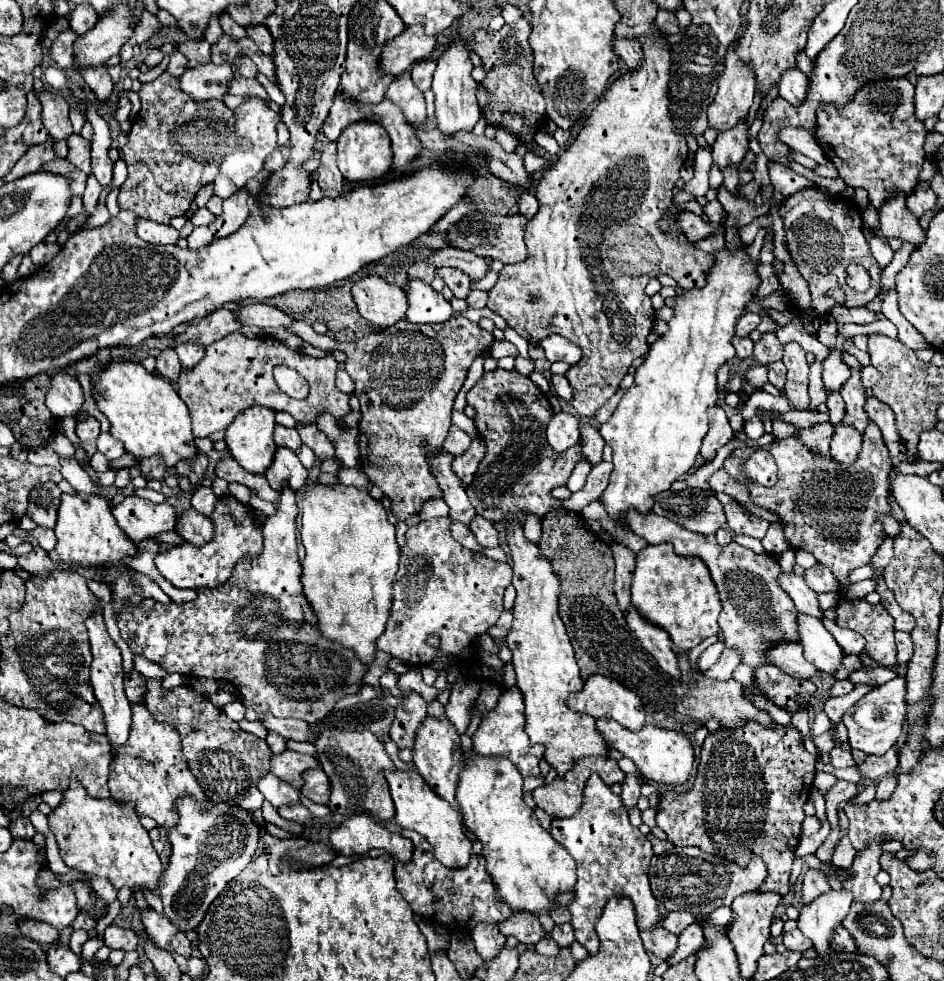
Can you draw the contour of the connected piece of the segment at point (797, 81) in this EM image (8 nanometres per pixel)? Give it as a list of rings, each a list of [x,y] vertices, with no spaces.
[[[797,67],[793,71],[785,71],[779,79],[779,95],[787,99],[791,105],[799,105],[807,95],[807,75]]]

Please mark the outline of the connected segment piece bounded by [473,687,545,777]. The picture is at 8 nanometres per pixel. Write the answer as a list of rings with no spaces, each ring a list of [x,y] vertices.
[[[505,687],[503,695],[499,697],[495,709],[491,709],[479,729],[473,735],[473,749],[481,755],[495,755],[495,757],[509,757],[517,771],[527,777],[527,775],[539,775],[539,762],[543,759],[545,747],[541,744],[531,746],[527,735],[525,735],[525,705],[523,705],[523,693],[517,687]]]

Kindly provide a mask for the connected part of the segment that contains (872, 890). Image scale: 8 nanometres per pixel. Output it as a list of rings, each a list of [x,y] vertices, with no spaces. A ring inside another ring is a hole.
[[[871,839],[871,843],[855,855],[851,867],[847,867],[849,879],[845,879],[843,887],[853,893],[857,903],[867,903],[881,897],[881,885],[875,881],[875,875],[881,869],[879,857],[883,855],[881,845],[885,841],[889,839]]]

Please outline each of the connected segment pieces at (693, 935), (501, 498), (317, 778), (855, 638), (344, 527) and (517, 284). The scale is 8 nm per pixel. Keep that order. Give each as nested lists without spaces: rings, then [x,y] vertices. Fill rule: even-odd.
[[[691,923],[691,925],[679,935],[677,949],[675,949],[675,953],[673,953],[671,957],[665,959],[665,963],[675,965],[675,963],[679,963],[681,959],[693,955],[701,945],[703,945],[703,929],[701,929],[699,923]]]
[[[497,369],[483,373],[483,377],[469,389],[467,403],[475,407],[475,427],[481,439],[487,443],[487,453],[467,487],[471,505],[479,515],[491,521],[503,521],[509,513],[535,513],[543,517],[553,509],[561,509],[559,499],[551,495],[551,489],[565,485],[573,467],[581,461],[582,439],[567,453],[551,451],[545,429],[551,421],[551,405],[545,393],[517,371]]]
[[[309,769],[303,773],[303,779],[305,779],[305,785],[303,785],[301,793],[315,803],[327,805],[329,803],[329,789],[331,789],[329,777],[321,769]]]
[[[823,619],[823,625],[835,637],[835,641],[839,641],[839,647],[843,647],[843,655],[861,655],[863,653],[865,639],[859,633],[841,629],[833,619]]]
[[[321,483],[307,489],[301,499],[301,541],[305,545],[305,559],[303,559],[303,593],[309,599],[317,619],[321,633],[349,647],[359,655],[359,659],[369,665],[375,657],[375,641],[385,631],[387,615],[391,607],[393,595],[393,579],[397,573],[399,561],[399,545],[395,541],[395,525],[389,523],[387,509],[381,501],[373,499],[369,491],[359,491],[347,485],[325,487]]]
[[[661,31],[647,35],[643,53],[643,63],[611,83],[575,141],[563,149],[557,161],[539,179],[535,189],[539,211],[525,227],[527,259],[501,269],[499,281],[489,291],[487,301],[487,307],[501,315],[505,323],[530,344],[553,333],[567,337],[583,349],[581,361],[565,373],[573,387],[571,405],[581,417],[593,417],[619,389],[621,379],[633,363],[633,343],[645,343],[653,329],[655,311],[649,295],[645,295],[645,285],[651,275],[667,274],[684,289],[701,288],[705,286],[705,273],[713,261],[709,253],[695,249],[685,237],[679,237],[677,231],[663,233],[657,227],[665,209],[673,213],[681,211],[671,199],[679,169],[687,161],[687,145],[685,137],[675,129],[669,109],[671,99],[667,99],[671,77],[671,45],[667,35]],[[531,295],[535,295],[537,301],[531,301]]]

